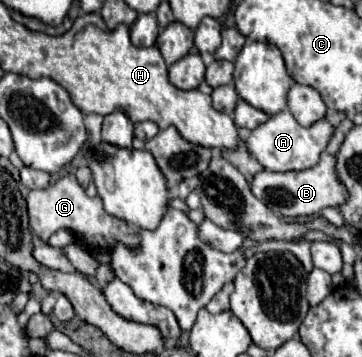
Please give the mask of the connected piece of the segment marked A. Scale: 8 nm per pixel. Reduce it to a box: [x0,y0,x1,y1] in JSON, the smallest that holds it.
[246,110,334,172]

